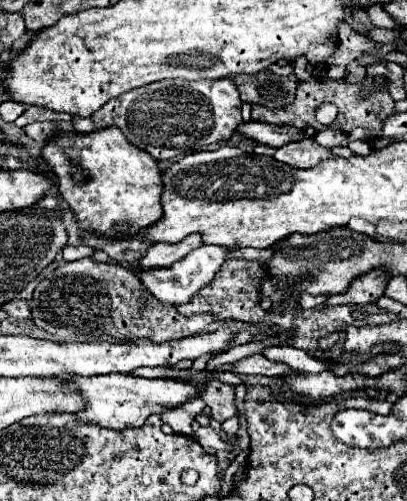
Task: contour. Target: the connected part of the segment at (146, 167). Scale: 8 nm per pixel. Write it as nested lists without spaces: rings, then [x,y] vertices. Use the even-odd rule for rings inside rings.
[[[104,128],[92,134],[60,134],[46,142],[42,158],[58,172],[58,190],[76,216],[78,228],[108,240],[128,240],[162,218],[160,196],[162,174],[158,162],[144,150],[132,146],[118,128]],[[84,170],[88,182],[76,184],[72,172]]]

